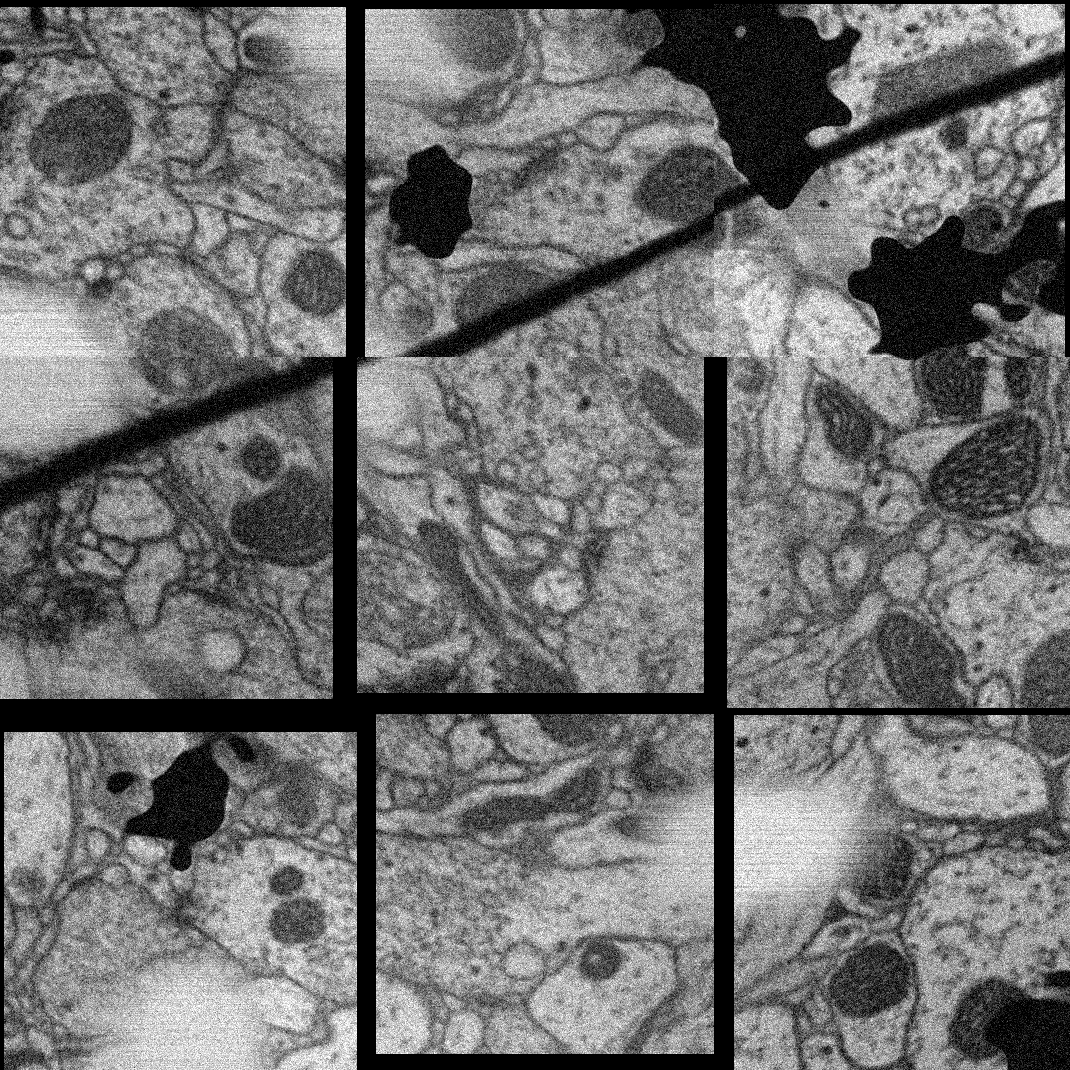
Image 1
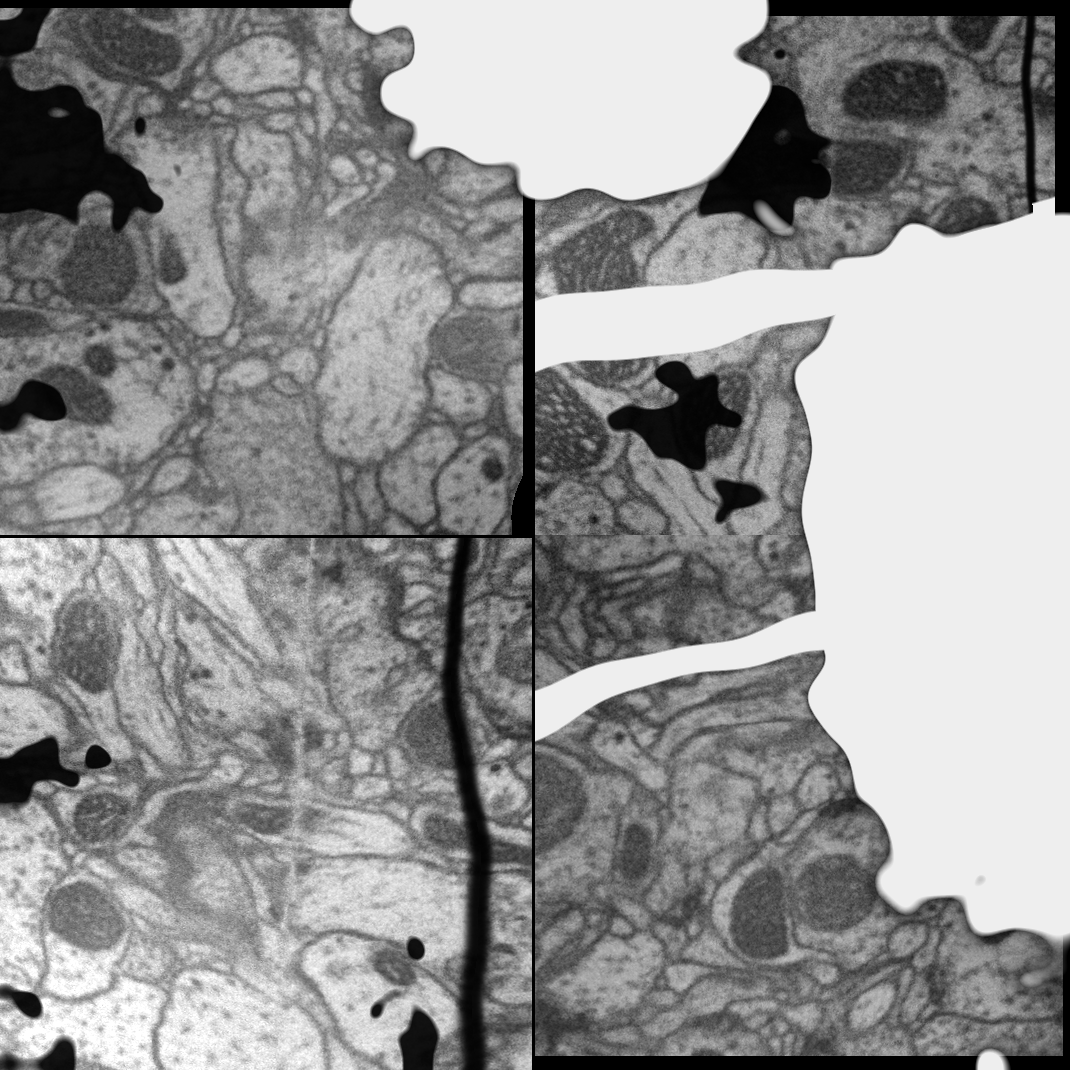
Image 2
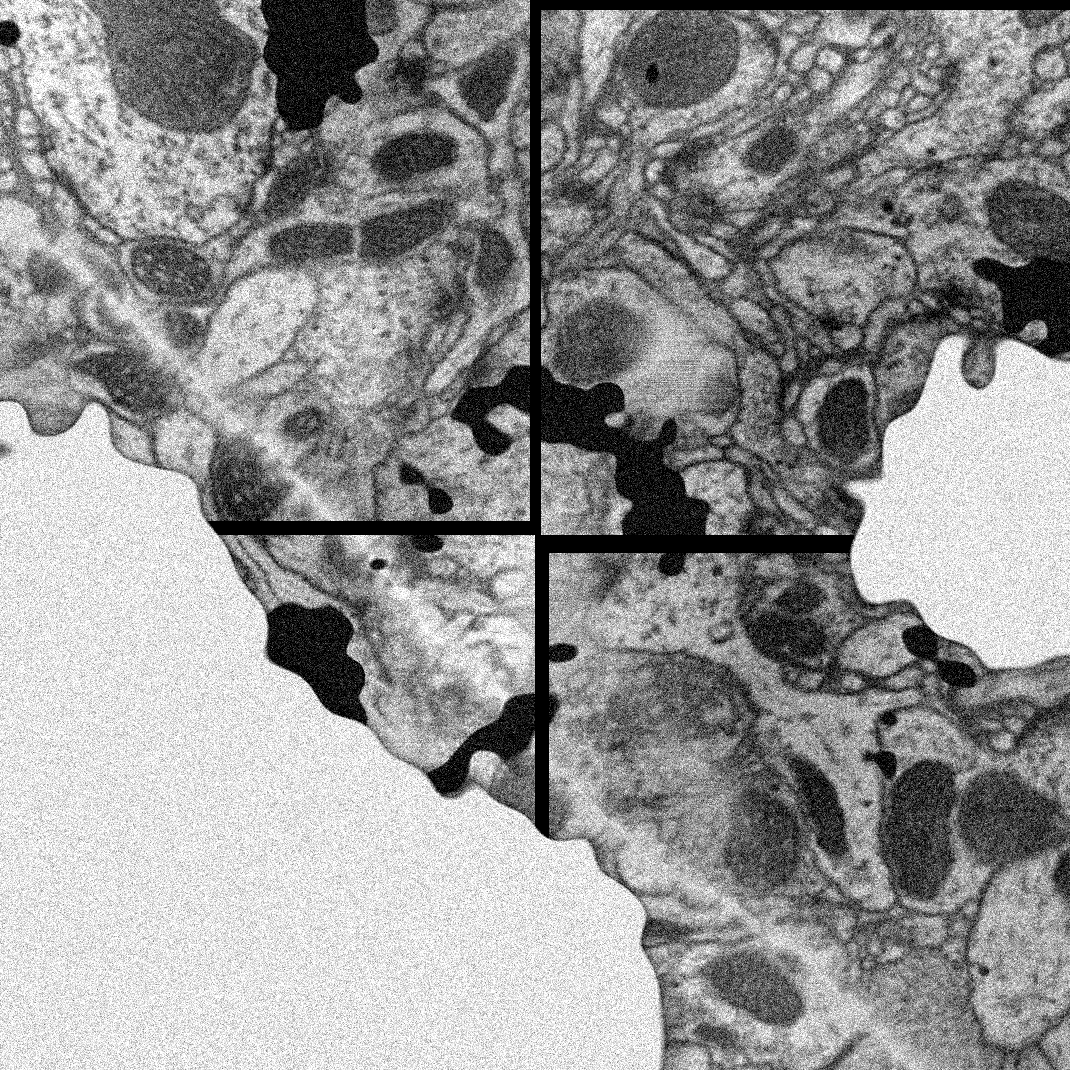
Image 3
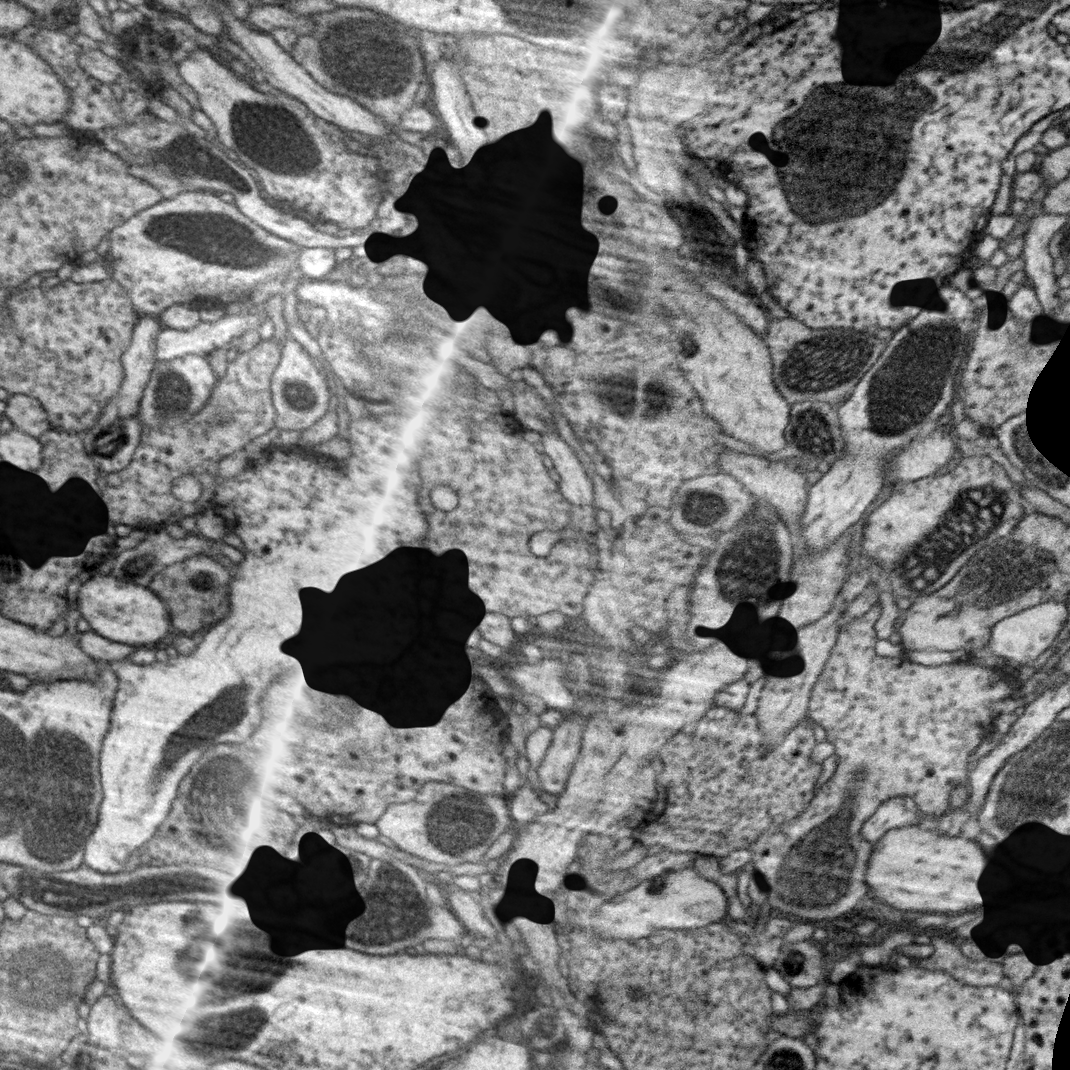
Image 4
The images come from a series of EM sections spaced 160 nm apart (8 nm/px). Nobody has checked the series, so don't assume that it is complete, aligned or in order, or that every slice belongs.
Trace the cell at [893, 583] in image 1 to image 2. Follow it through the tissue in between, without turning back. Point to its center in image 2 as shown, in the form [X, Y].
[642, 518]

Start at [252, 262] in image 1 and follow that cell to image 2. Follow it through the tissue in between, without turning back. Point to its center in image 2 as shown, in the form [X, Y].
[784, 813]

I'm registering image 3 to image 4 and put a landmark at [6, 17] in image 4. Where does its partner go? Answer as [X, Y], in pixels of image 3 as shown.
[1043, 57]

